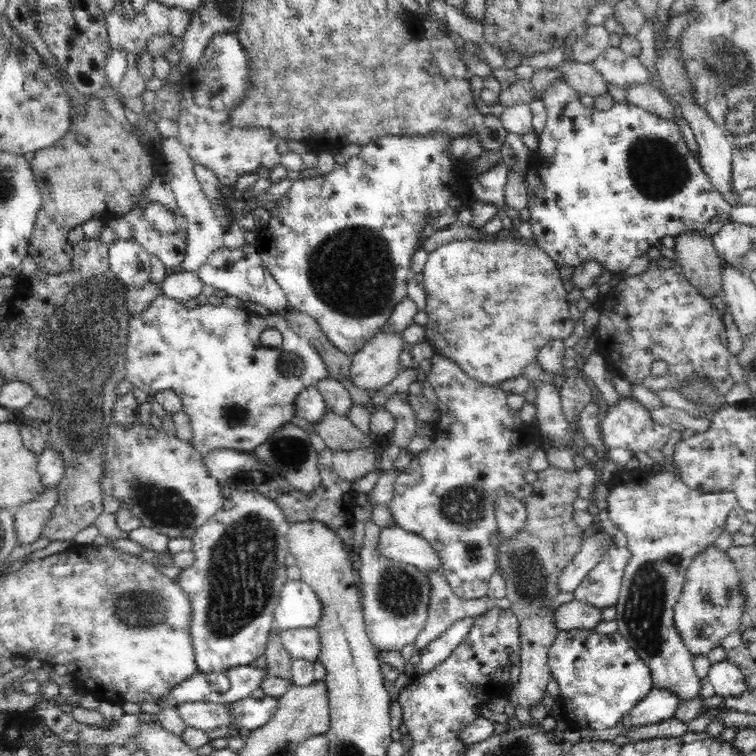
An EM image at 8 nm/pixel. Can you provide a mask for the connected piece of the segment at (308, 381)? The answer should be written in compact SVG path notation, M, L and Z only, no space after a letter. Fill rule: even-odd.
M161 292L143 313L129 320L125 379L150 396L164 390L174 391L182 399L182 411L189 416L192 444L203 456L222 449L253 451L294 418L294 404L302 389L315 386L318 380L329 376L318 351L299 336L283 316L272 313L258 316L246 308L228 308L224 305L202 304L186 308L184 303ZM270 328L282 335L284 342L280 348L262 344L260 336Z

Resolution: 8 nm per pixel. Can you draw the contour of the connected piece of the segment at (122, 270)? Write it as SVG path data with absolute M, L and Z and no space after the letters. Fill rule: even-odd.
M117 239L108 244L110 273L127 290L141 289L151 278L151 255L142 244Z

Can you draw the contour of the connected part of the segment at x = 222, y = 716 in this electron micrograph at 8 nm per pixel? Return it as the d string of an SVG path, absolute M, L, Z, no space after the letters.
M184 703L179 704L177 711L187 727L192 727L209 733L214 728L232 724L232 715L228 710L231 704L205 703Z

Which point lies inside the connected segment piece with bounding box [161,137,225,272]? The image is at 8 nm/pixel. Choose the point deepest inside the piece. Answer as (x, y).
(205, 235)

